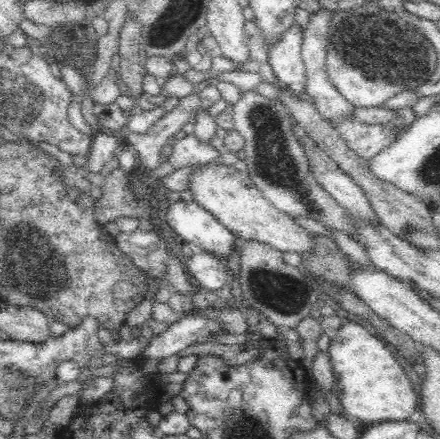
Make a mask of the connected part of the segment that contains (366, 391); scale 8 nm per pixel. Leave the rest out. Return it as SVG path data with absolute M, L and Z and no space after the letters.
M349 318L331 338L328 350L336 378L337 397L347 415L357 423L400 422L414 413L419 398L408 374L382 337L366 330L364 322Z

